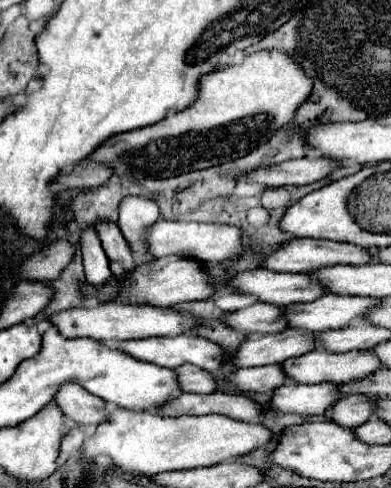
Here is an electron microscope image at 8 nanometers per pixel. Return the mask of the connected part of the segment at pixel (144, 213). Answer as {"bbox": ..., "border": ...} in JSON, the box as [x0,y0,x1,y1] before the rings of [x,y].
{"bbox":[117,196,159,262],"border":[[[127,196],[119,204],[119,220],[117,226],[125,240],[129,242],[133,254],[147,262],[151,256],[145,252],[145,228],[159,220],[159,208],[153,200],[143,196]]]}

